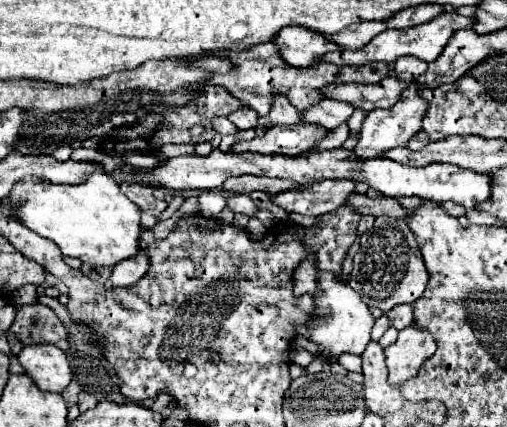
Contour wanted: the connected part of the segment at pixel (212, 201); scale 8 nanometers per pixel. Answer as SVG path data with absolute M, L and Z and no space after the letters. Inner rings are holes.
M202 193L200 195L200 215L214 219L214 213L220 213L226 207L226 199L220 193Z

